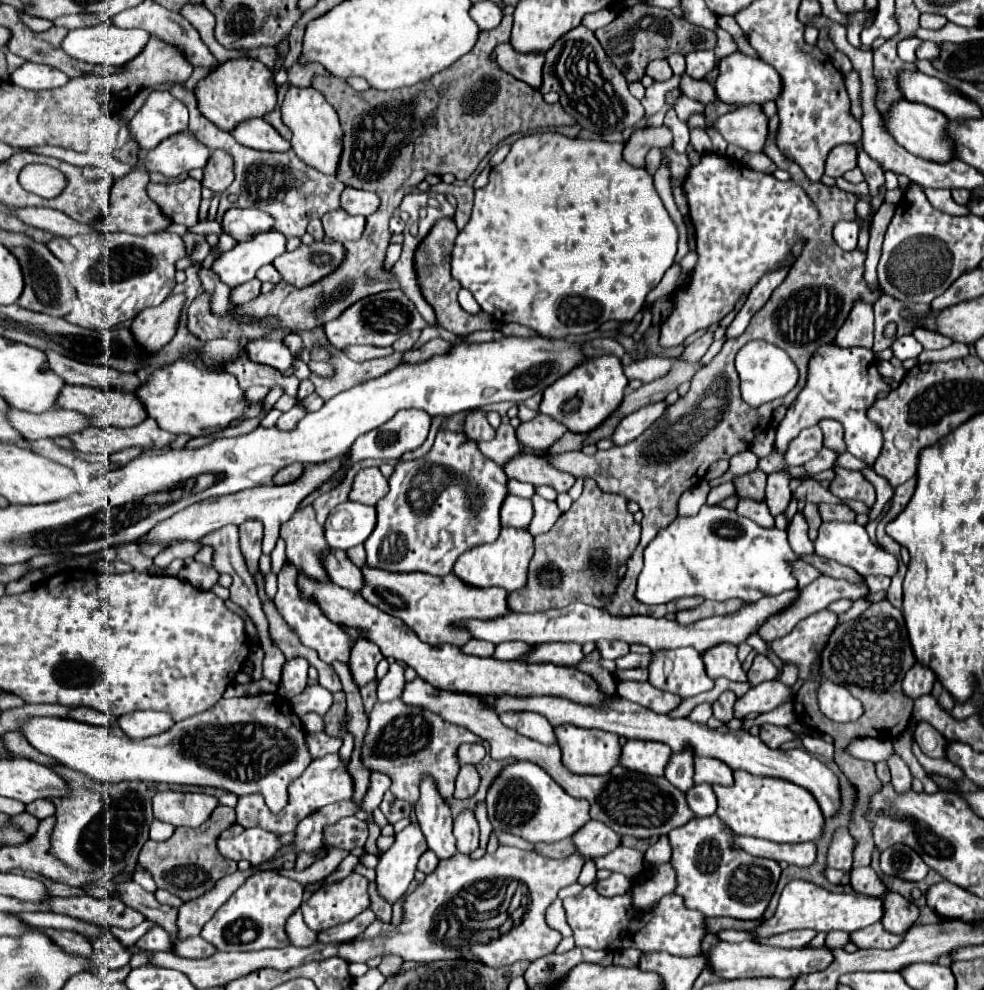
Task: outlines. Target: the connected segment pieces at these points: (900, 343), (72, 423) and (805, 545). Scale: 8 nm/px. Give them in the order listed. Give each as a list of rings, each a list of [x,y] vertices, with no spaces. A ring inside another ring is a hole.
[[[903,335],[903,337],[897,337],[893,341],[891,351],[901,361],[905,361],[905,359],[917,359],[921,355],[921,351],[923,351],[923,345],[913,335]]]
[[[7,409],[7,421],[15,427],[23,439],[51,439],[59,435],[71,435],[75,431],[83,431],[87,427],[87,419],[83,415],[75,415],[75,411],[49,409],[45,413],[27,413],[19,409]]]
[[[801,511],[795,513],[795,517],[791,519],[791,525],[789,525],[787,533],[789,533],[789,543],[791,543],[791,547],[797,555],[813,551],[813,543],[807,537],[807,521],[805,521]]]

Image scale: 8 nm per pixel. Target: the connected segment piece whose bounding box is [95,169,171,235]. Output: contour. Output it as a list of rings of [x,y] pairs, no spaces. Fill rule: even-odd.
[[[133,169],[127,177],[117,179],[113,185],[113,203],[107,209],[103,221],[97,221],[95,227],[101,233],[131,233],[131,235],[149,235],[149,233],[157,233],[165,227],[169,227],[169,219],[163,219],[163,213],[157,211],[155,203],[151,203],[151,199],[147,199],[147,183],[149,183],[149,173],[147,171],[137,171]]]

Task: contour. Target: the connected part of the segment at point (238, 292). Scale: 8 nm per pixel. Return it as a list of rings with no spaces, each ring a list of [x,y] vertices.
[[[251,279],[251,281],[247,281],[247,283],[241,283],[241,285],[233,287],[229,299],[231,299],[233,303],[239,303],[239,305],[241,305],[241,303],[247,303],[247,301],[251,301],[253,297],[257,297],[257,295],[259,295],[259,289],[261,289],[261,281],[259,281],[259,279]]]

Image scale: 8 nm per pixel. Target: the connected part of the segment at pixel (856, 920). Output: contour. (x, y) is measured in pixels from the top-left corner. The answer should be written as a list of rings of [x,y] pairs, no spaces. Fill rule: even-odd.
[[[791,881],[779,899],[779,907],[771,919],[765,919],[761,925],[753,929],[753,935],[757,937],[739,937],[739,929],[727,929],[719,931],[717,937],[719,941],[731,941],[731,943],[741,943],[741,941],[759,941],[767,939],[785,931],[793,929],[813,929],[813,931],[859,931],[867,925],[877,923],[883,917],[883,899],[881,897],[869,897],[869,895],[853,895],[853,893],[831,893],[819,885],[813,885],[809,881]]]

